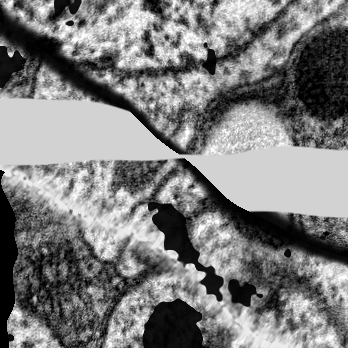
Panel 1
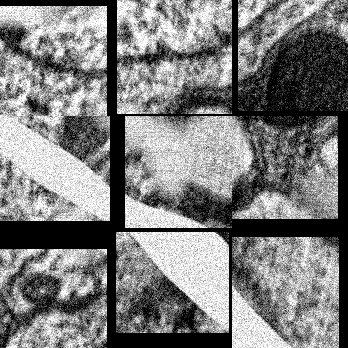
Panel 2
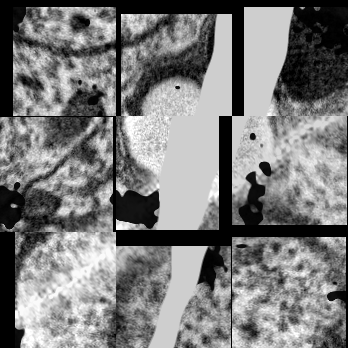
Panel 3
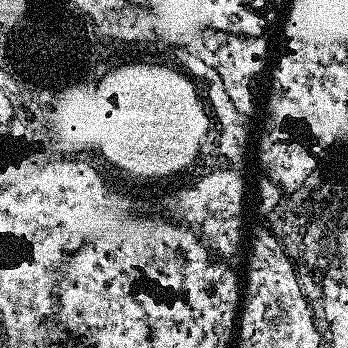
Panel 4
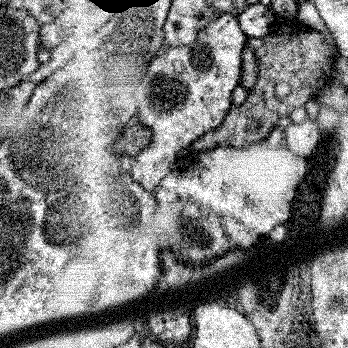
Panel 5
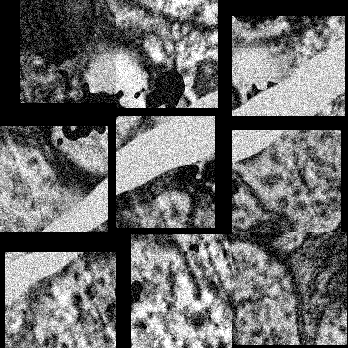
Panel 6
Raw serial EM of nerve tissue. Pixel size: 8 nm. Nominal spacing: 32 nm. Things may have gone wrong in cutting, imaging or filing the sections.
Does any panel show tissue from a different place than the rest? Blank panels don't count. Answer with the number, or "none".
5

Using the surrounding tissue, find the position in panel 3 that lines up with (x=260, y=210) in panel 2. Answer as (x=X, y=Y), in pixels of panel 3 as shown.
(x=301, y=175)

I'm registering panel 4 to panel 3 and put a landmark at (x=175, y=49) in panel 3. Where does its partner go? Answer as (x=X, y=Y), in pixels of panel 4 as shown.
(x=130, y=36)

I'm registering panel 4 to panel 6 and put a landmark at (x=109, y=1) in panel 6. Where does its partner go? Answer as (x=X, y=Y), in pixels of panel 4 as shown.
(x=99, y=21)

